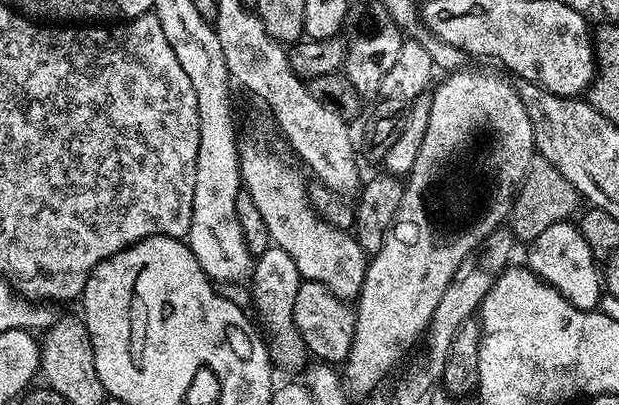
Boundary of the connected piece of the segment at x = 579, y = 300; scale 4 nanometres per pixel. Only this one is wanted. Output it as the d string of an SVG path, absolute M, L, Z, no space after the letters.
M571 221L550 224L542 236L538 236L527 247L527 269L534 271L547 286L553 286L574 308L594 310L600 305L602 297L602 274L598 269L598 259L592 253L590 244L580 232L579 225Z

